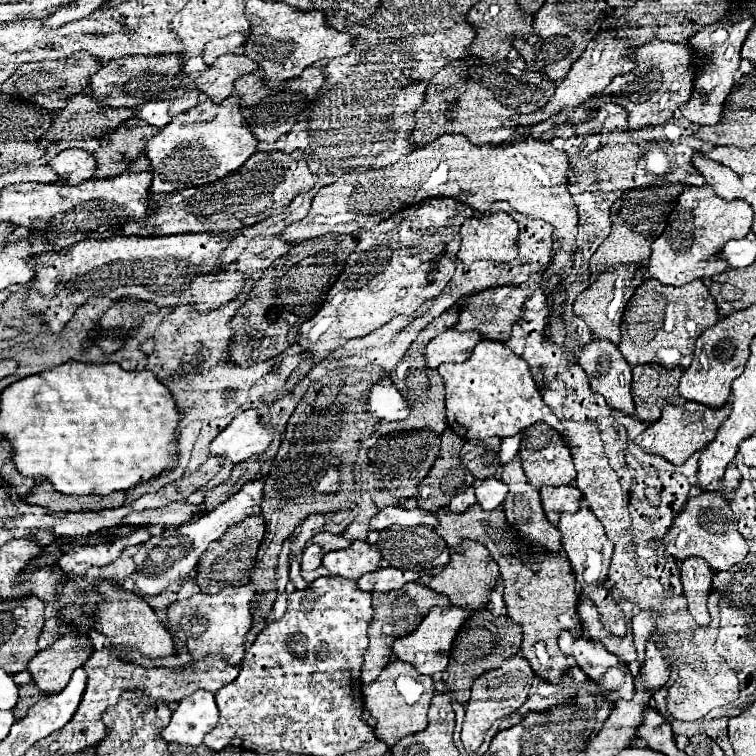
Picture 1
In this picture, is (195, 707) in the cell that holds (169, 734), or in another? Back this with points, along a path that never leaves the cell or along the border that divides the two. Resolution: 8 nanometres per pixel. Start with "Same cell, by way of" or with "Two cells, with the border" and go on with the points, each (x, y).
Same cell, by way of (182, 722)

